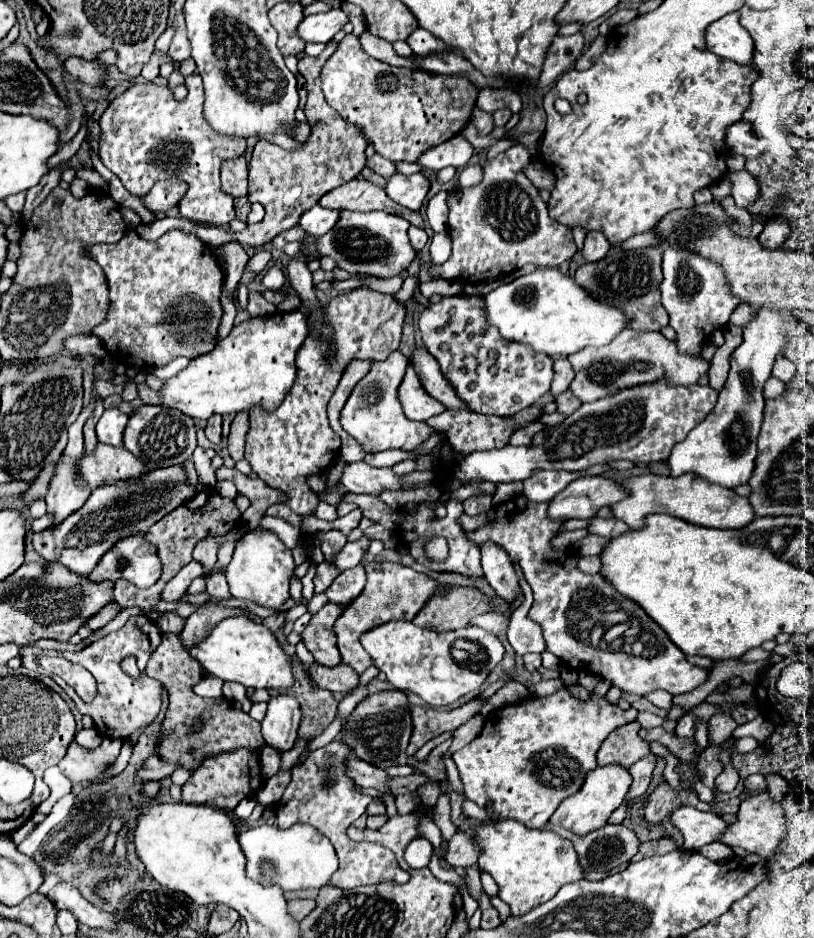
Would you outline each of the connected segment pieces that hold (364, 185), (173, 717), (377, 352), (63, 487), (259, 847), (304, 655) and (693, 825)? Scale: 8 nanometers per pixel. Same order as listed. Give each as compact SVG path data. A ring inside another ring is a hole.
M361 178L349 180L345 184L341 184L339 188L333 188L317 204L325 206L325 208L335 208L335 210L357 210L357 212L383 210L389 214L397 214L419 228L423 228L423 224L425 224L419 212L413 212L409 208L395 204L391 198L387 198L383 188L379 188L367 180L361 180Z
M163 634L161 644L153 652L145 674L159 680L169 692L169 708L165 712L161 736L157 742L157 756L161 760L177 764L185 770L197 770L199 764L209 756L235 752L237 748L257 752L265 746L261 724L257 720L253 720L243 710L237 710L227 698L201 698L193 692L193 686L203 680L203 668L187 654L177 634ZM197 722L201 724L199 730L195 730Z
M359 286L349 294L335 296L327 306L327 318L333 326L335 340L323 344L309 334L297 352L297 380L283 404L273 414L265 414L259 408L249 412L251 428L247 434L245 460L267 486L287 492L287 506L299 516L311 514L319 502L317 494L305 484L305 476L315 472L323 474L339 456L341 438L331 430L325 410L345 366L353 358L381 362L395 352L399 348L405 316L407 306L403 302L391 294L375 292L369 286Z
M93 392L91 404L69 426L69 444L59 460L59 468L49 486L45 502L47 502L47 514L53 514L51 528L61 524L61 520L69 518L73 512L77 512L77 508L81 508L91 494L89 490L75 484L75 466L83 452L83 424L93 414L93 398L95 396L97 394Z
M261 824L239 832L237 838L247 858L245 872L259 884L277 884L283 886L283 890L321 888L337 870L337 854L329 838L325 838L317 828L309 824L295 824L287 830Z
M300 641L295 647L296 647L296 655L301 660L304 672L310 678L312 683L315 684L315 682L313 681L313 679L311 678L308 672L309 666L311 666L311 664L313 664L313 662L315 661L313 655L307 650L303 641Z
M679 806L671 812L669 822L683 834L687 850L699 850L703 844L715 842L725 830L725 822L713 812L699 812L691 806Z

